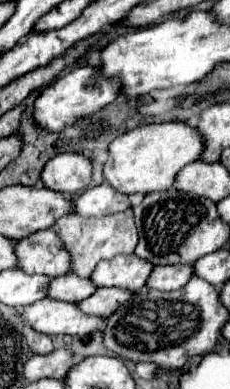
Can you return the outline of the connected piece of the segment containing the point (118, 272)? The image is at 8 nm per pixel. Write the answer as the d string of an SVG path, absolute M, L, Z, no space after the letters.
M118 255L110 261L100 261L90 279L96 287L120 287L130 289L130 293L138 293L150 271L152 265L148 261L138 259L136 255Z

